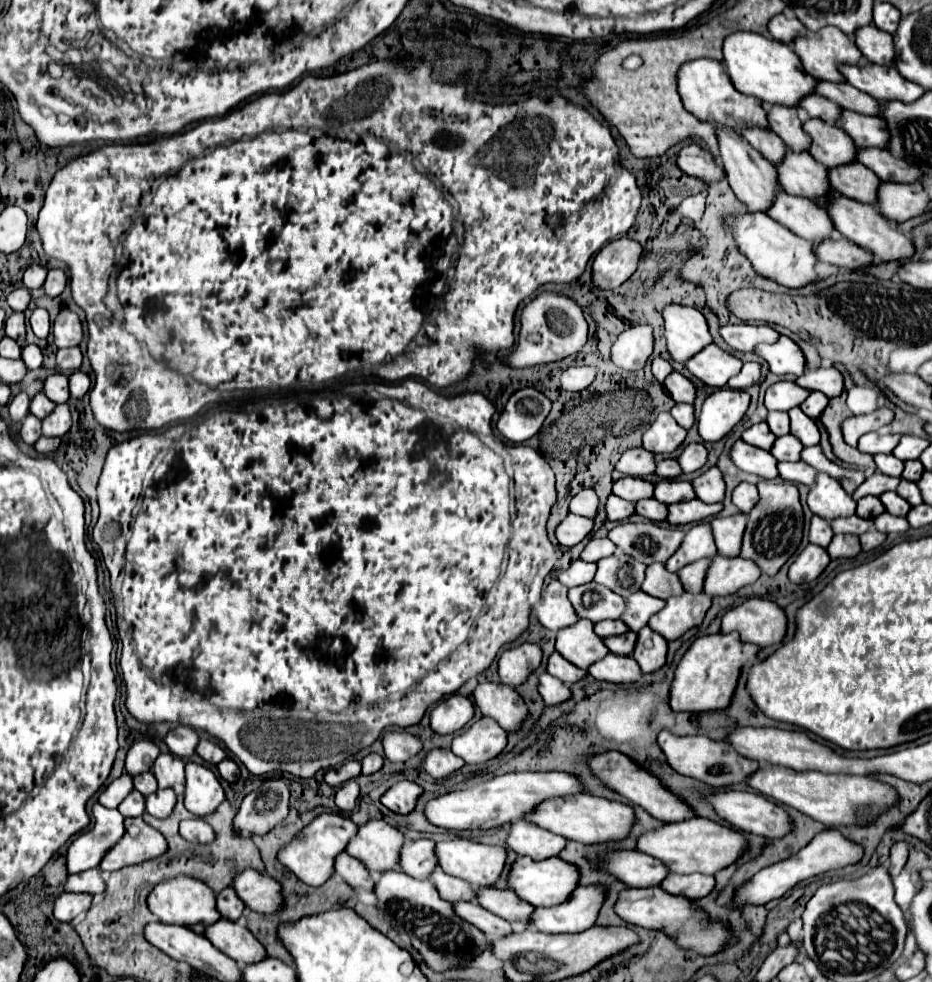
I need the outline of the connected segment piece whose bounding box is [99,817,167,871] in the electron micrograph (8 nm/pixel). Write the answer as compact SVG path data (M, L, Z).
M127 817L123 837L105 853L99 869L117 871L119 867L159 857L165 847L167 841L157 829L149 827L141 817Z

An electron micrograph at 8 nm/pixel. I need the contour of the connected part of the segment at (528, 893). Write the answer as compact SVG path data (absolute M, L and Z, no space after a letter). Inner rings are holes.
M517 857L509 871L509 887L519 895L519 899L531 903L533 907L549 907L563 903L563 899L567 899L567 895L571 895L571 891L577 887L577 881L577 869L559 857L549 857L543 861L535 861L531 857Z

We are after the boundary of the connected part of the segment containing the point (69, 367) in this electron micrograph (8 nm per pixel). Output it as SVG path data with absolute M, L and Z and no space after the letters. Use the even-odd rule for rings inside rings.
M71 347L71 349L59 349L57 351L57 369L59 371L79 371L81 367L81 351L79 347Z

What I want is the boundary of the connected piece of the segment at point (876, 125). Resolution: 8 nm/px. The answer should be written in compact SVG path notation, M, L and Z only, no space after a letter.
M843 109L839 119L835 121L839 129L843 129L859 147L885 147L887 145L887 129L879 117L861 115L849 109Z

